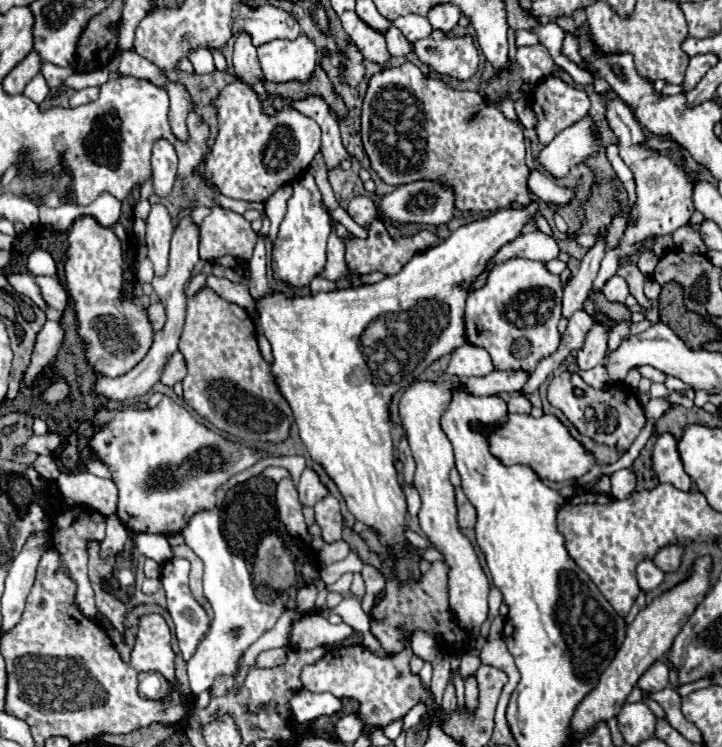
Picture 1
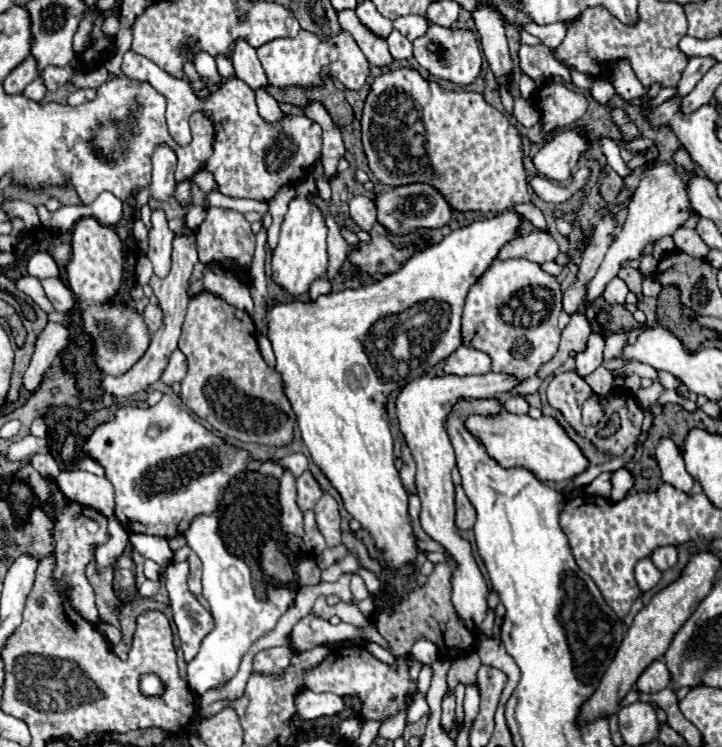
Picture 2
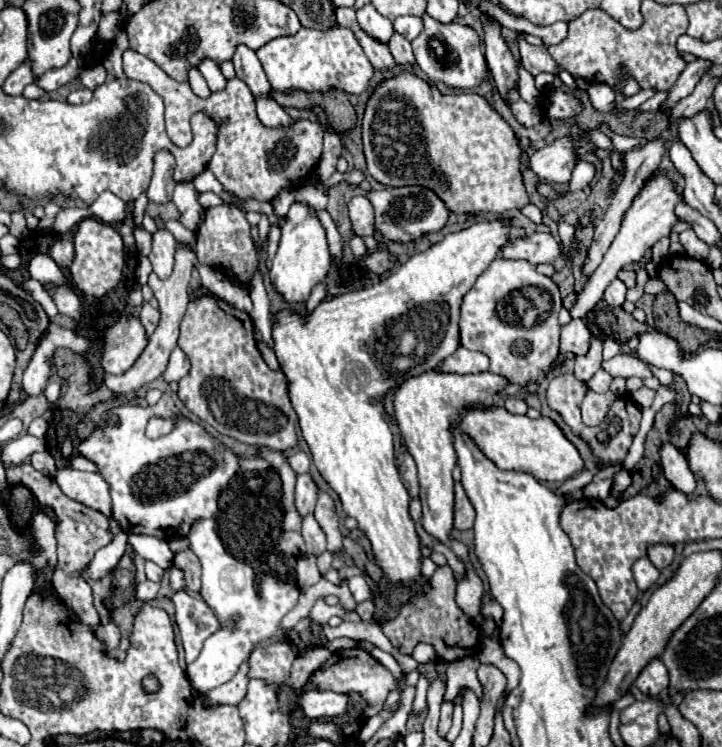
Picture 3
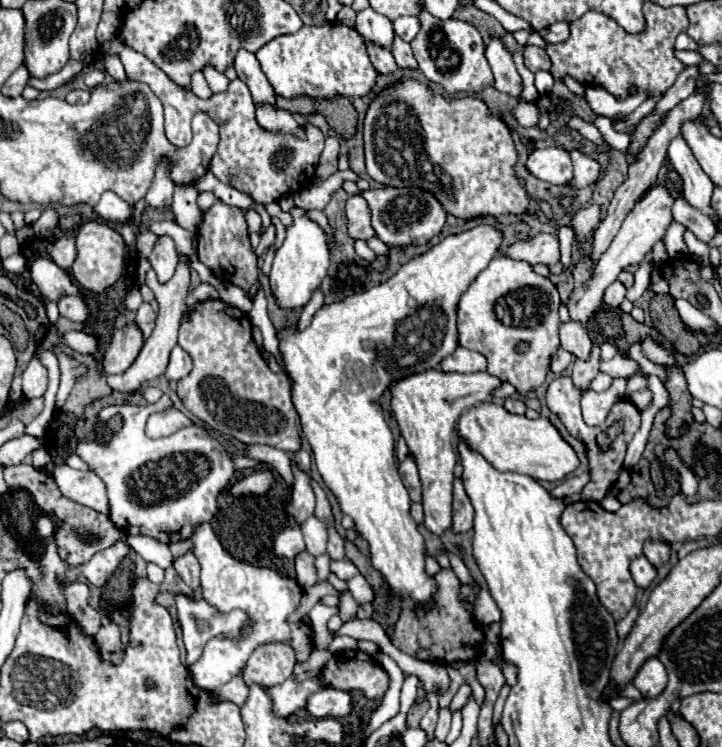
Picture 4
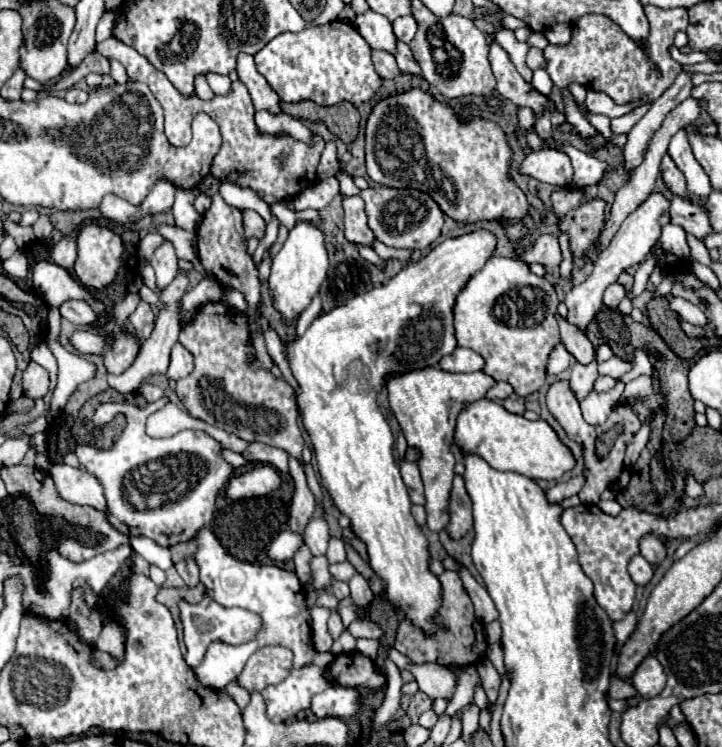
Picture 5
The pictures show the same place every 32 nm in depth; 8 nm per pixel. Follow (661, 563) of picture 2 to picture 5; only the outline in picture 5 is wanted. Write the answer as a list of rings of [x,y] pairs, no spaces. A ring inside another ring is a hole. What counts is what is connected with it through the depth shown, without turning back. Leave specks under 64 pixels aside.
[[[644,536],[644,538],[640,540],[640,554],[642,554],[652,566],[658,566],[660,562],[666,560],[666,544],[660,542],[660,538]]]

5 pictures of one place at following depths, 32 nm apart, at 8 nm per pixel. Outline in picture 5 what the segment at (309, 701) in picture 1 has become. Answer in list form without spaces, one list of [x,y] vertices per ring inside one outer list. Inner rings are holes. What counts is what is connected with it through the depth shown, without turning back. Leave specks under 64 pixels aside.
[[[330,686],[312,698],[310,710],[318,718],[328,718],[328,716],[348,718],[358,710],[358,706],[360,706],[360,692],[358,690]]]

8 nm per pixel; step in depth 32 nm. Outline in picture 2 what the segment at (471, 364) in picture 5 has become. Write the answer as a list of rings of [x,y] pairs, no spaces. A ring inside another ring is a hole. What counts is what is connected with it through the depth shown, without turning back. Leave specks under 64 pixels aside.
[[[460,346],[454,354],[448,356],[444,372],[456,376],[470,376],[470,374],[488,374],[492,370],[490,356],[476,348]]]

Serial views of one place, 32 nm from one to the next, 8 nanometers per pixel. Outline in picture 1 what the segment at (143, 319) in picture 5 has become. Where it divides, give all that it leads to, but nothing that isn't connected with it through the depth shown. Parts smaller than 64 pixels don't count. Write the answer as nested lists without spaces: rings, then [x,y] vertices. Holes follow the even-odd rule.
[[[160,302],[148,306],[148,316],[150,316],[152,326],[154,326],[156,332],[158,332],[160,328],[164,328],[164,306],[162,306]]]

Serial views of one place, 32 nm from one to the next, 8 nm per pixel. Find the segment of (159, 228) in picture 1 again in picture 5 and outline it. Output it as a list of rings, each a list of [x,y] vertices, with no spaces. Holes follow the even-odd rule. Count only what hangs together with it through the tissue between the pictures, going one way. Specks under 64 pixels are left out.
[[[164,240],[148,260],[156,272],[156,282],[160,288],[168,286],[178,272],[178,258],[170,240]]]

